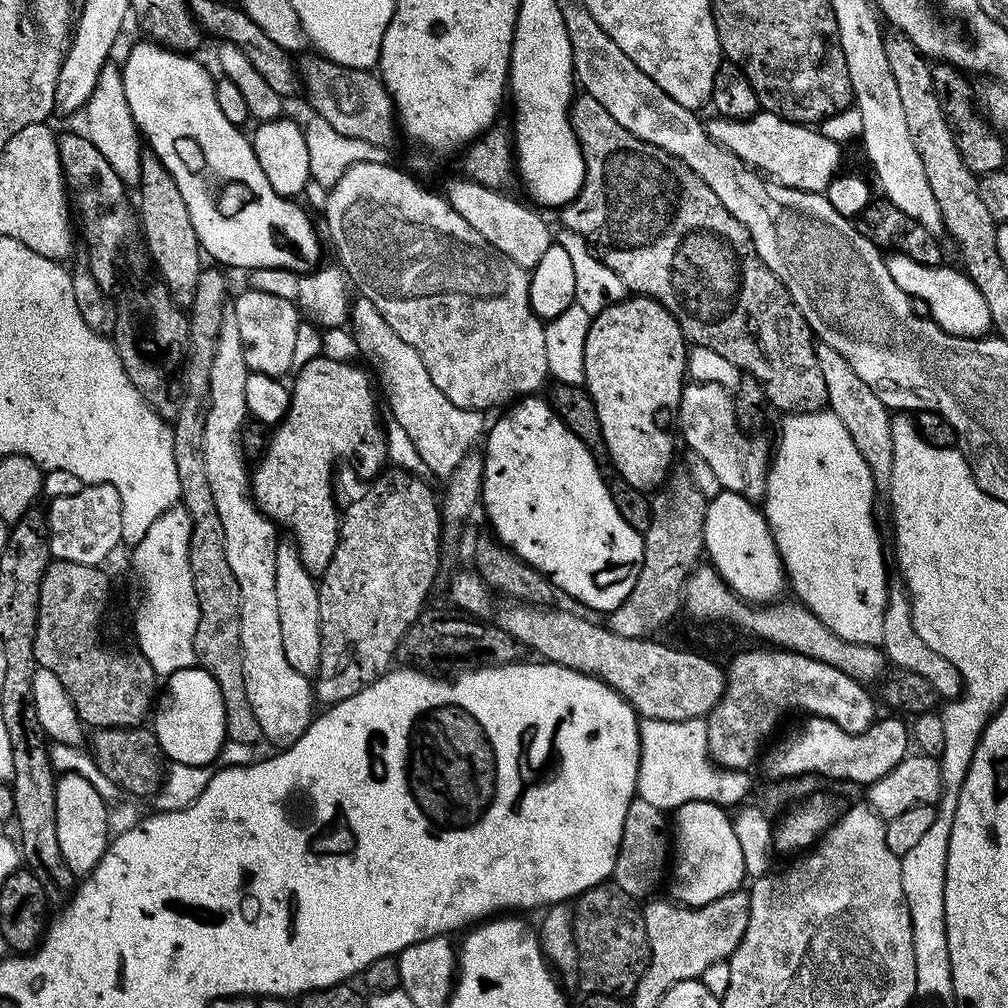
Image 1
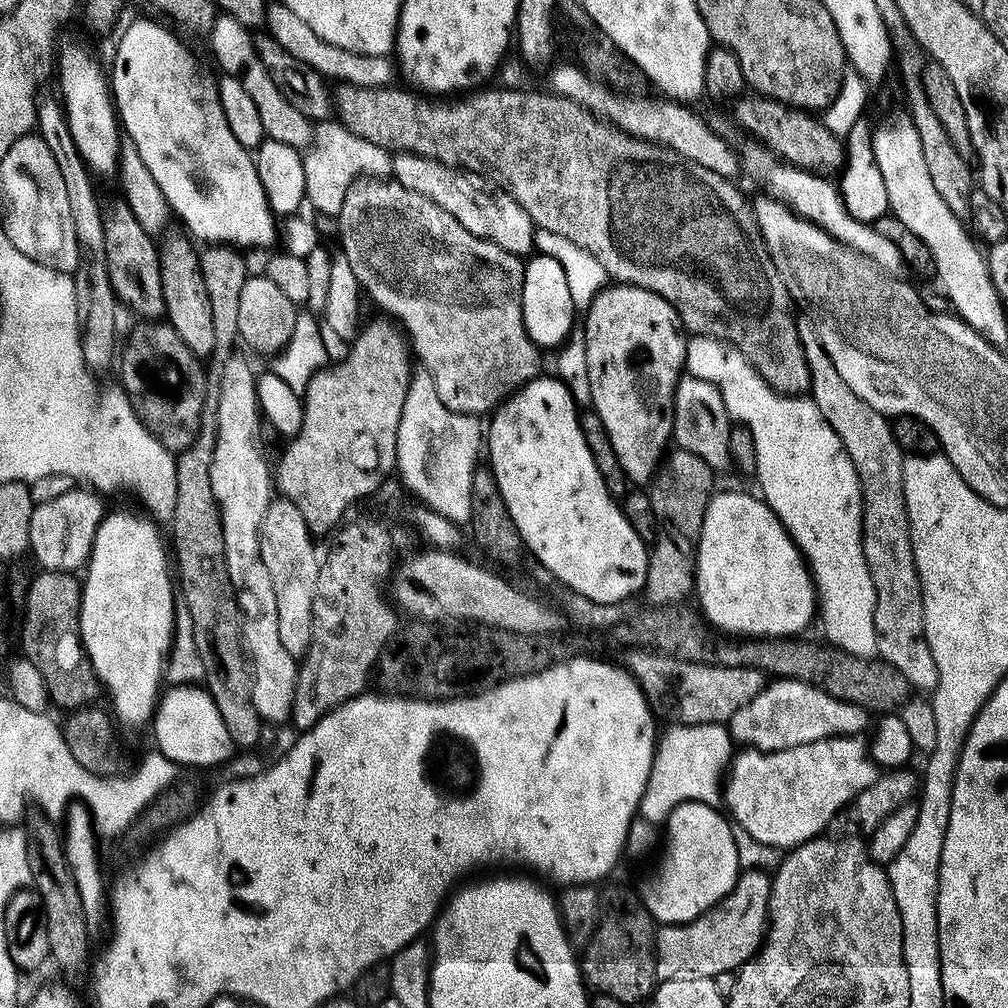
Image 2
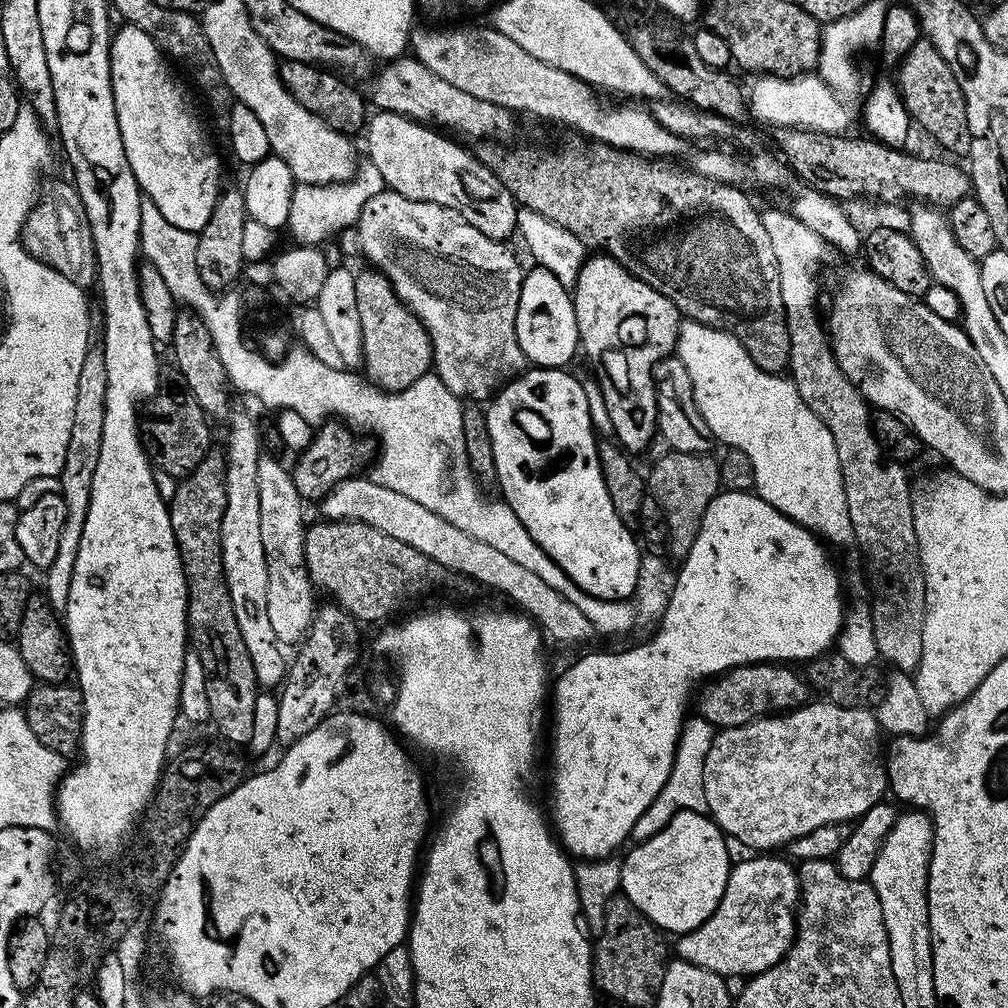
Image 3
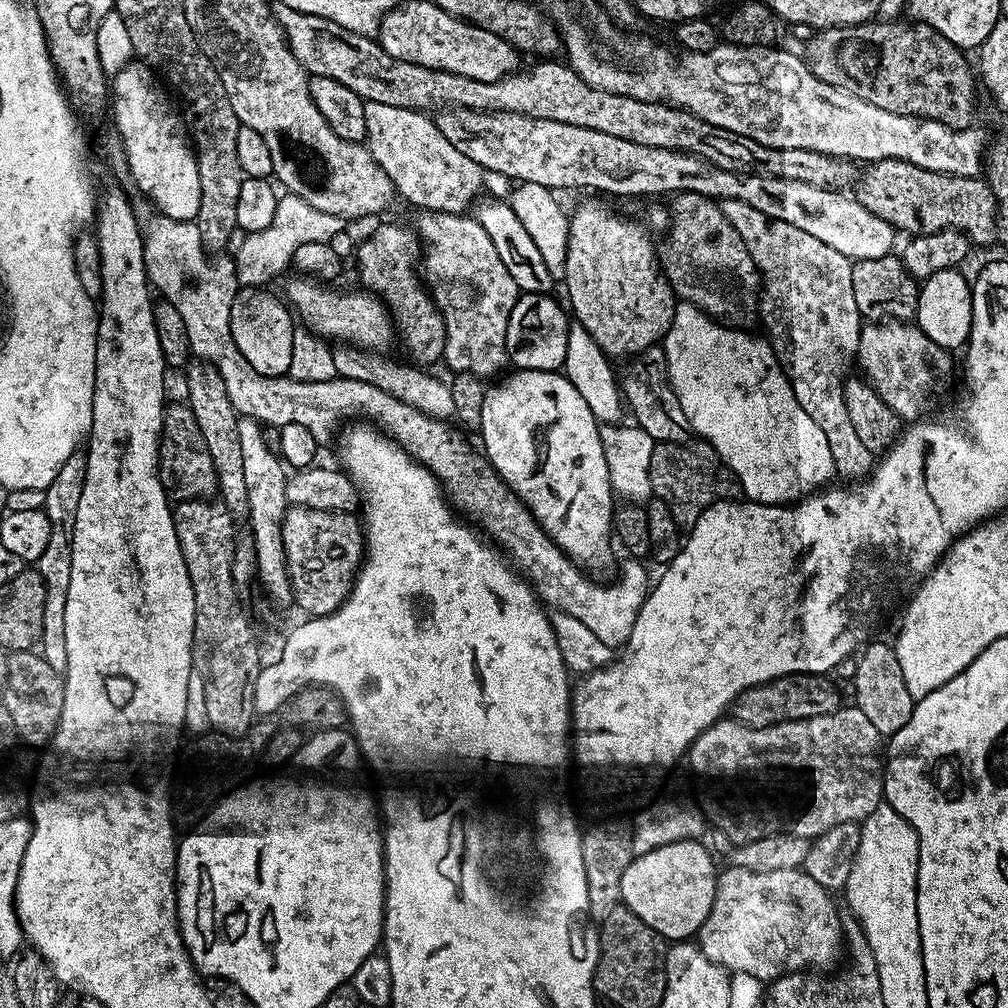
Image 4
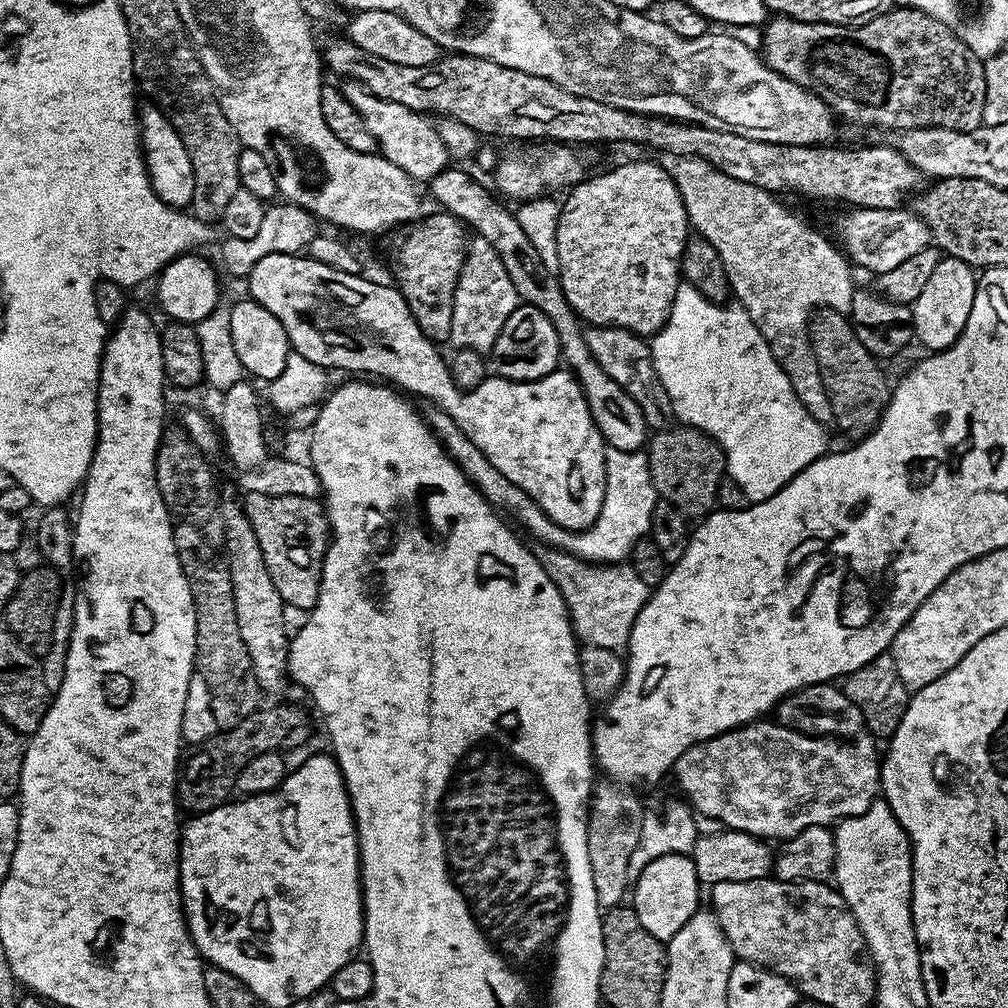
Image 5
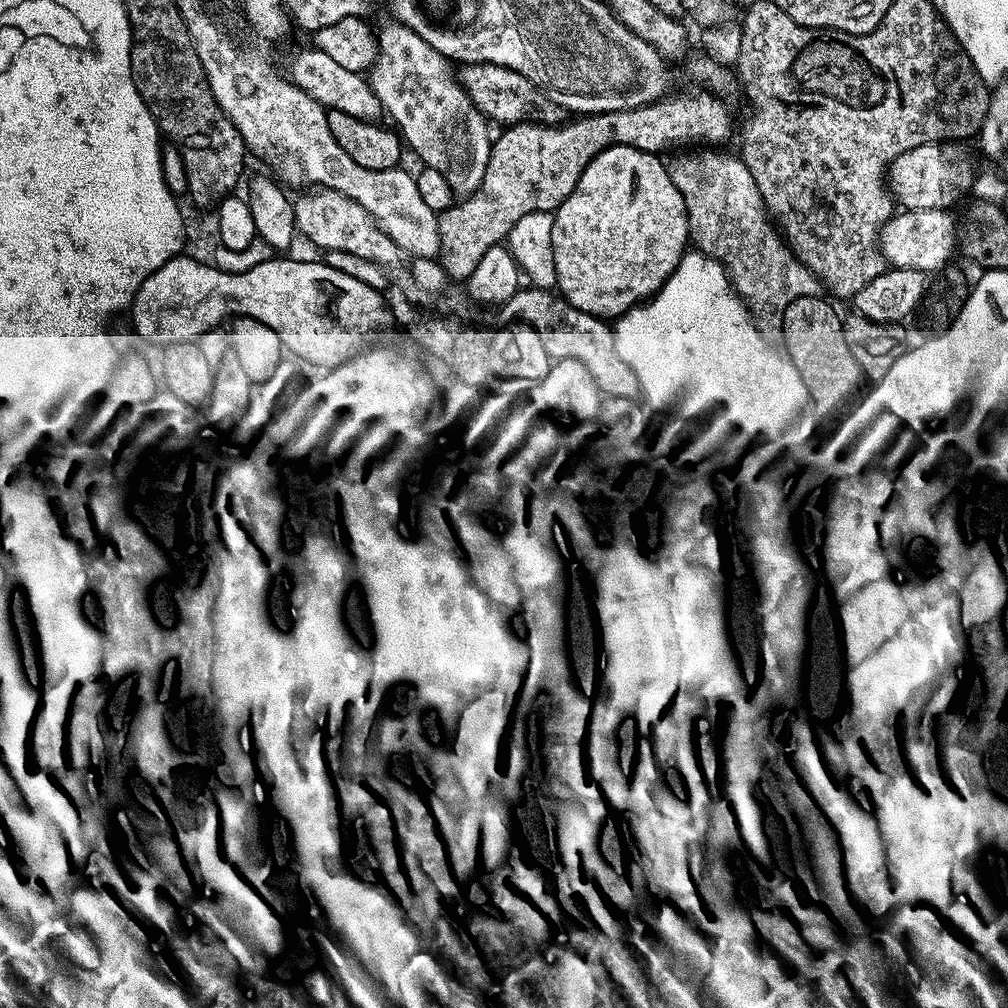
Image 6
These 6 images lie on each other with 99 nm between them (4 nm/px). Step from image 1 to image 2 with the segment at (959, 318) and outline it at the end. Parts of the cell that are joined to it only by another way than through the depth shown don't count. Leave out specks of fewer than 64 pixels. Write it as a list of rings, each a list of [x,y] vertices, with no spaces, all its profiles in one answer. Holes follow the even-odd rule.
[[[746,140],[746,143],[738,148],[738,158],[741,167],[745,168],[752,177],[760,179],[764,186],[763,191],[772,196],[773,199],[787,204],[796,215],[826,230],[827,233],[836,240],[842,241],[848,248],[866,254],[883,272],[889,273],[891,276],[904,274],[906,265],[899,247],[895,246],[890,238],[885,238],[878,233],[871,223],[854,219],[845,207],[839,187],[833,181],[832,183],[828,181],[831,179],[819,173],[807,172],[787,162],[777,160],[767,148],[753,140]]]

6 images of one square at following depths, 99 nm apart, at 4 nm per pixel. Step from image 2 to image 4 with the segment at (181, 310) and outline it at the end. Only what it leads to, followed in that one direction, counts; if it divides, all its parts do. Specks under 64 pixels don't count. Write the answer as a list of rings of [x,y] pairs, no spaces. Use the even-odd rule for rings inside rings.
[[[192,362],[183,369],[184,388],[188,391],[186,403],[202,430],[206,450],[210,450],[210,462],[216,471],[216,487],[219,499],[223,500],[233,517],[243,517],[247,513],[246,478],[242,478],[242,442],[238,438],[238,422],[242,419],[234,402],[226,394],[226,382],[213,364]]]

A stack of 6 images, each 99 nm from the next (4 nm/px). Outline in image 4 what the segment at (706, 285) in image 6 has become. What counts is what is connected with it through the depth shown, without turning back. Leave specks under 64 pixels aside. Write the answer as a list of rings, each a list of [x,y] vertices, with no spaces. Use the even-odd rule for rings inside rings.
[[[681,303],[677,307],[672,324],[668,327],[668,332],[662,341],[668,382],[672,385],[674,394],[678,398],[678,406],[682,406],[682,414],[686,414],[689,429],[716,451],[719,463],[736,476],[736,482],[740,484],[743,495],[749,501],[757,504],[783,505],[801,494],[811,493],[813,490],[827,485],[831,481],[828,479],[834,476],[836,467],[834,458],[830,454],[830,442],[826,442],[826,434],[822,434],[818,422],[814,422],[814,418],[810,418],[810,414],[806,414],[806,410],[802,410],[802,406],[798,406],[798,398],[794,398],[794,390],[790,386],[788,375],[782,370],[778,358],[772,353],[772,345],[768,343],[767,339],[760,337],[759,340],[758,337],[751,336],[750,333],[751,331],[748,330],[729,328],[727,324],[717,324],[707,314],[699,312],[694,305]]]

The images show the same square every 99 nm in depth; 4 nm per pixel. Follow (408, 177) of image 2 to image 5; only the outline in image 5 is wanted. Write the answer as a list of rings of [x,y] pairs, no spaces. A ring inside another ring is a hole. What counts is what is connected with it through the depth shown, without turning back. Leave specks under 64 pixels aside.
[[[347,80],[341,85],[341,92],[350,102],[366,126],[374,135],[381,155],[394,162],[409,177],[417,182],[430,182],[444,171],[450,162],[450,153],[441,140],[439,129],[430,124],[425,115],[410,110],[394,102],[386,102],[368,90],[364,83]]]

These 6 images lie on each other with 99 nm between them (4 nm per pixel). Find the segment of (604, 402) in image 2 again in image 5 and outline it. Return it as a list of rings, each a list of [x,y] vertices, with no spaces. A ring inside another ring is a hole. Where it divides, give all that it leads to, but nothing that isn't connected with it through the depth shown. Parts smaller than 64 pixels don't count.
[[[632,160],[601,176],[591,176],[567,193],[568,201],[563,201],[560,209],[556,241],[558,275],[564,297],[581,321],[589,325],[625,328],[637,336],[651,337],[667,324],[672,300],[682,283],[681,261],[690,239],[683,198],[673,180],[673,173],[648,160]]]

